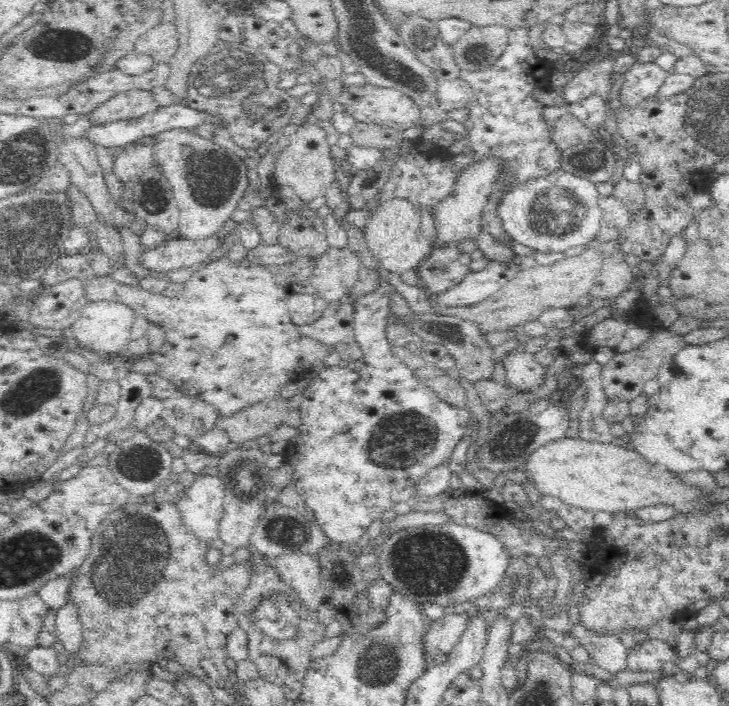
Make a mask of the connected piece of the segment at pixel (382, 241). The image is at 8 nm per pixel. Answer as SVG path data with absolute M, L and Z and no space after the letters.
M390 198L381 202L368 218L362 229L367 248L377 257L379 265L385 270L401 276L404 272L415 270L432 250L432 245L424 237L422 219L417 209L407 198Z

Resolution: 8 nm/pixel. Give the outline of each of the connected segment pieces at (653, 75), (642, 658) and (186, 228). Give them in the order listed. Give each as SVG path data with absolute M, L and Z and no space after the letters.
M653 60L635 64L623 74L623 85L619 91L618 101L627 106L636 106L642 100L654 96L668 76Z
M649 638L638 642L636 648L630 649L630 670L654 670L669 669L678 658L674 646L657 638Z
M174 128L152 137L155 139L154 146L150 147L152 157L154 157L153 166L160 167L160 172L166 177L179 208L179 227L177 228L179 238L200 240L200 238L216 234L224 222L230 219L232 212L237 210L238 202L243 198L246 188L250 185L247 177L249 168L238 155L218 147L218 144L212 143L210 140L201 138L192 130Z

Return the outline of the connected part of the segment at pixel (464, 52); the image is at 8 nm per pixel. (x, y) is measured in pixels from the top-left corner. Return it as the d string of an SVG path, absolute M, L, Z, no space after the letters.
M501 25L473 27L452 46L461 70L476 71L494 65L508 45L509 29Z

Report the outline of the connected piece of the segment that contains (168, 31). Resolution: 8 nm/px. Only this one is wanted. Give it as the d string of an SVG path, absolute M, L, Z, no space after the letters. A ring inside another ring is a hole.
M172 22L170 24L158 24L156 28L146 32L136 42L136 50L144 52L144 54L148 52L154 63L169 64L178 49L178 36L177 27ZM146 42L148 42L148 50L146 50Z

